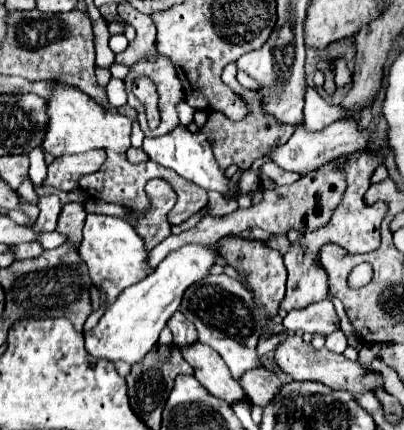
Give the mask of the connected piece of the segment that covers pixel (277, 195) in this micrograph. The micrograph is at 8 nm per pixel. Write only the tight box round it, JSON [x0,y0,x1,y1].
[149,158,345,268]

